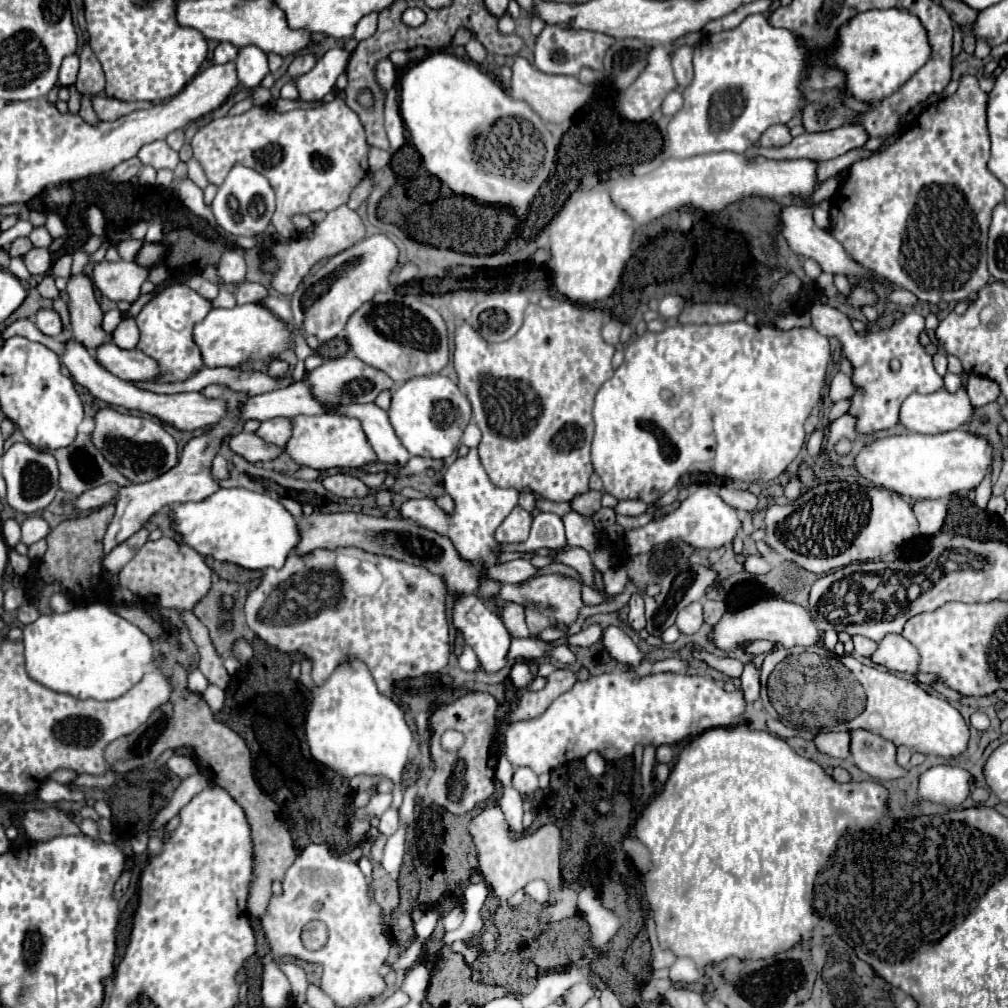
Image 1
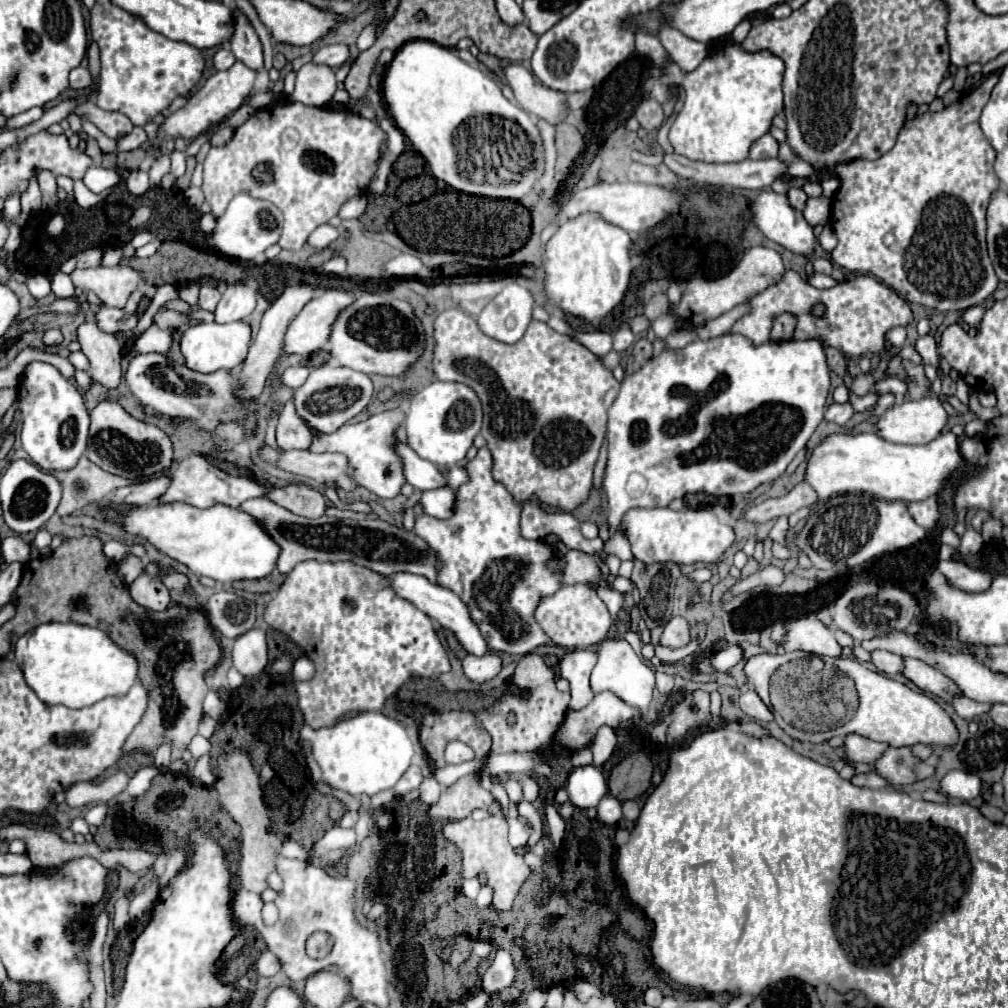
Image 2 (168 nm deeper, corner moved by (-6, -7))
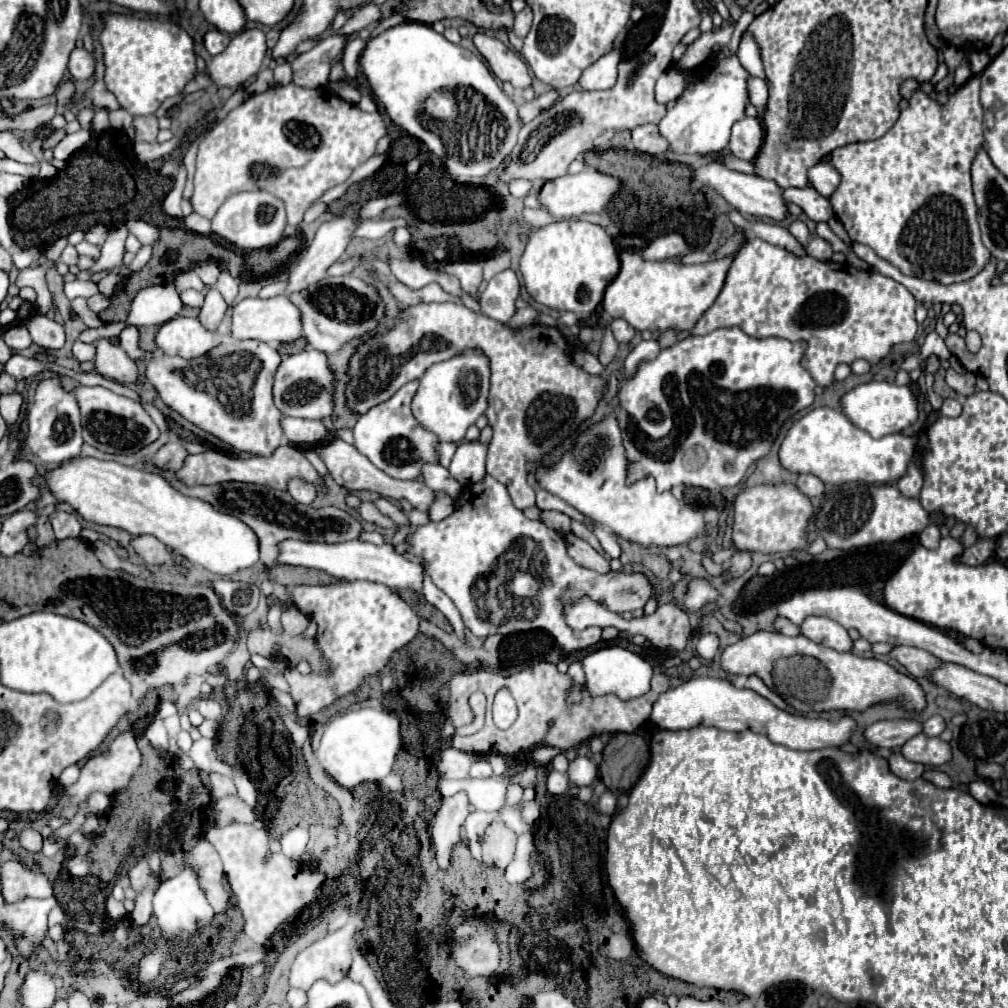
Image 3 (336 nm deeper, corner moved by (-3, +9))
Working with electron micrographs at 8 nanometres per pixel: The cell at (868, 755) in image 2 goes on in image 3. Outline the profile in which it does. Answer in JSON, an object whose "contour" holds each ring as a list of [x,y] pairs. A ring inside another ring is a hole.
{"contour":[[[882,720],[874,722],[864,730],[864,740],[872,748],[898,750],[906,740],[922,732],[922,724],[916,720]]]}

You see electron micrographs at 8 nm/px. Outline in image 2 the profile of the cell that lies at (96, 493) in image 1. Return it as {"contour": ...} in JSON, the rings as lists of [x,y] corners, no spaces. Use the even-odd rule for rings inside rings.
{"contour":[[[161,474],[161,476],[153,478],[153,480],[119,488],[113,494],[113,502],[115,504],[153,504],[159,496],[165,494],[169,484],[171,484],[171,476]]]}

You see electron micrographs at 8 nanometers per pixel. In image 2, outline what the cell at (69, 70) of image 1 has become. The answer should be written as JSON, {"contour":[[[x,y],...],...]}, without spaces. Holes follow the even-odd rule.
{"contour":[[[79,66],[79,68],[71,70],[69,82],[71,82],[71,88],[75,88],[75,90],[83,90],[83,88],[89,88],[89,86],[91,86],[91,74],[89,74],[89,70],[87,70],[87,68]]]}

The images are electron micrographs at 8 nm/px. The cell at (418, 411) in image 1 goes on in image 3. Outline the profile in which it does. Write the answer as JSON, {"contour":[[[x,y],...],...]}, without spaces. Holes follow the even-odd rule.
{"contour":[[[468,350],[446,362],[430,366],[420,378],[420,386],[412,400],[412,414],[426,428],[434,432],[442,442],[460,442],[468,426],[472,426],[486,410],[488,398],[488,360],[480,350]]]}

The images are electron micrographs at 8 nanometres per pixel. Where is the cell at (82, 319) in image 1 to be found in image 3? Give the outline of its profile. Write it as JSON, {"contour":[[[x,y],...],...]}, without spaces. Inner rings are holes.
{"contour":[[[108,338],[96,340],[96,358],[94,368],[104,378],[116,380],[116,382],[136,382],[138,380],[138,368],[130,360],[130,356],[116,344],[112,344]]]}

